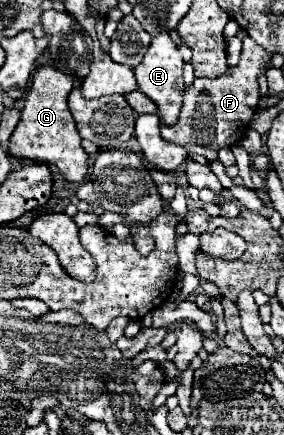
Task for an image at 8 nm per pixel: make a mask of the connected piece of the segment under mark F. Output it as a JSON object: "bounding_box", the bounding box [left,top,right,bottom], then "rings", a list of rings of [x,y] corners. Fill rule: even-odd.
{"bounding_box":[160,36,268,162],"rings":[[[250,36],[242,40],[242,54],[240,62],[232,66],[220,78],[195,78],[184,92],[182,112],[178,122],[172,126],[160,124],[162,138],[174,144],[180,144],[188,150],[188,154],[206,156],[210,162],[218,156],[218,150],[224,146],[234,146],[242,140],[244,130],[250,126],[250,120],[256,112],[260,102],[260,86],[258,86],[258,72],[264,62],[268,62],[268,54],[260,48]]]}

